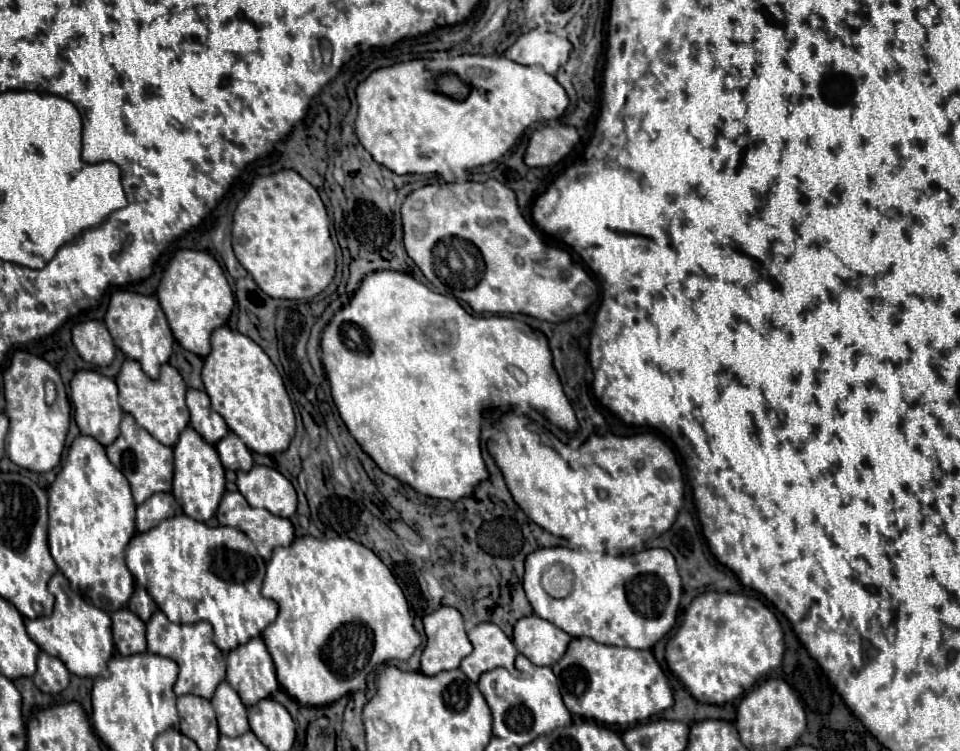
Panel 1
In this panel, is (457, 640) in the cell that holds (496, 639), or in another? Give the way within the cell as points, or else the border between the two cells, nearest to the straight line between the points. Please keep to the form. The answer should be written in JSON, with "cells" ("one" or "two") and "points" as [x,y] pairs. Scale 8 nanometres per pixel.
{"cells":"two","points":[[460,668],[461,661],[465,657],[467,657],[467,655],[470,655],[473,652],[473,644],[469,641],[468,638],[468,629]]}

